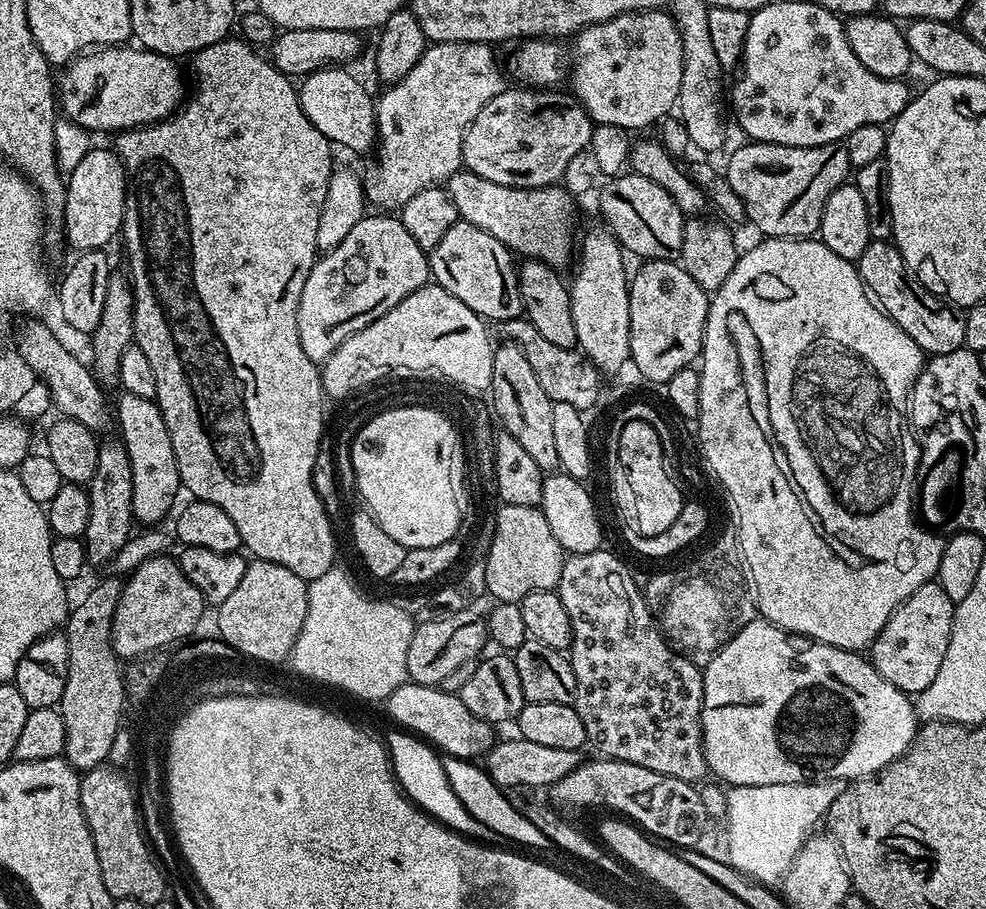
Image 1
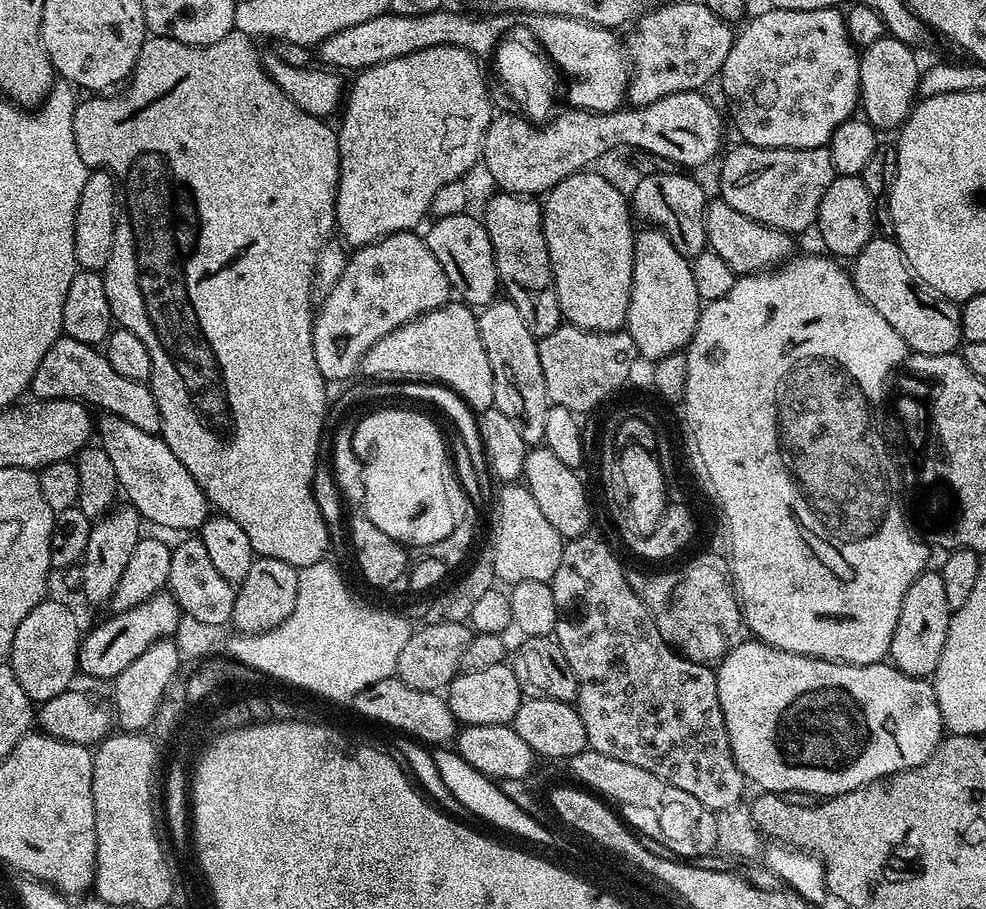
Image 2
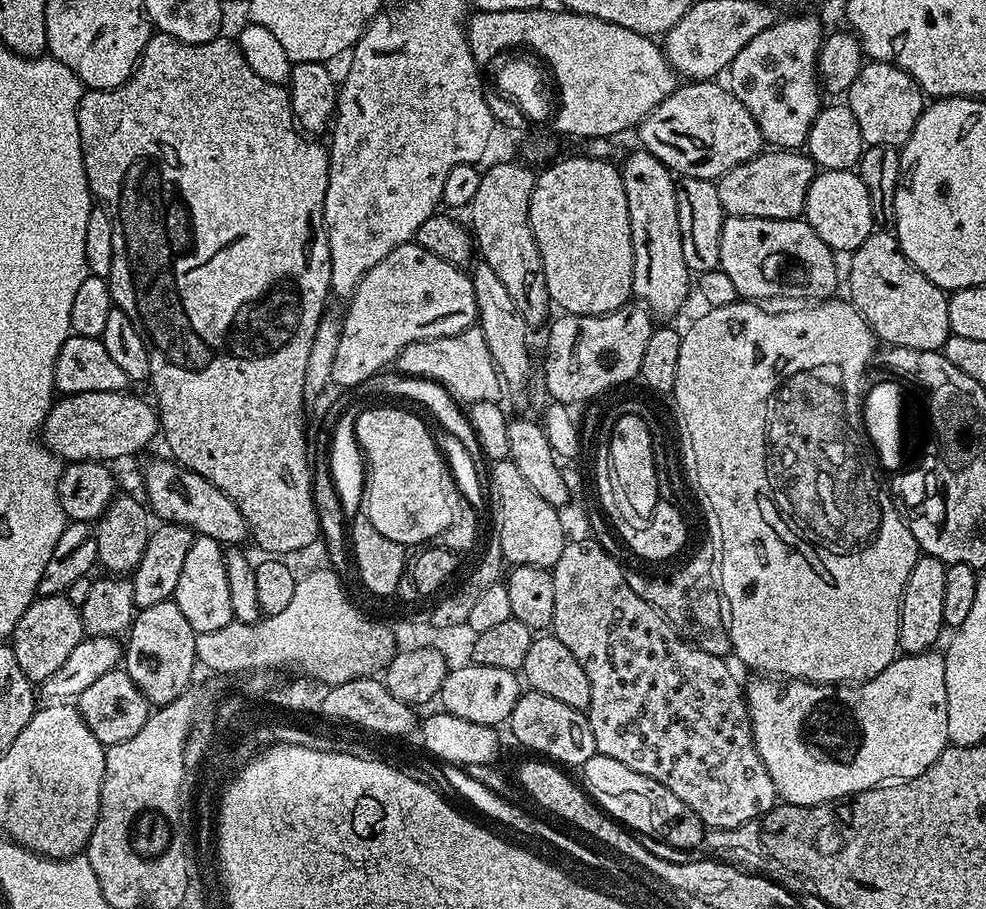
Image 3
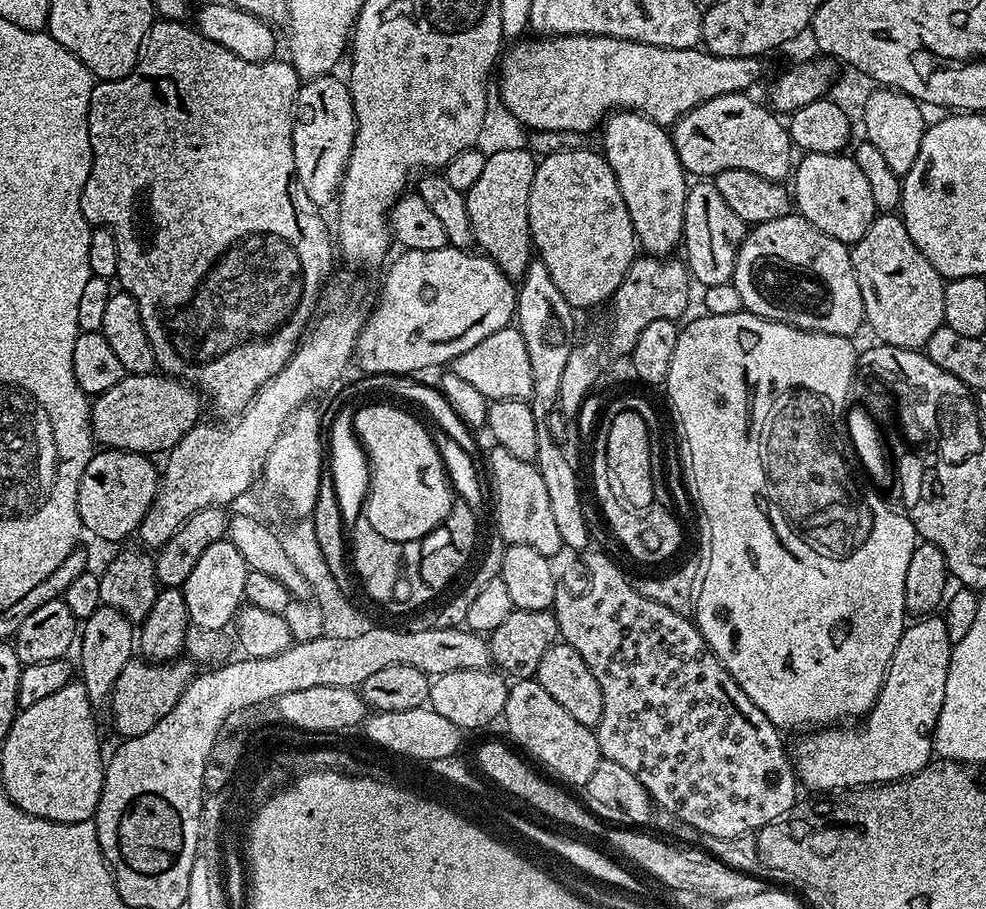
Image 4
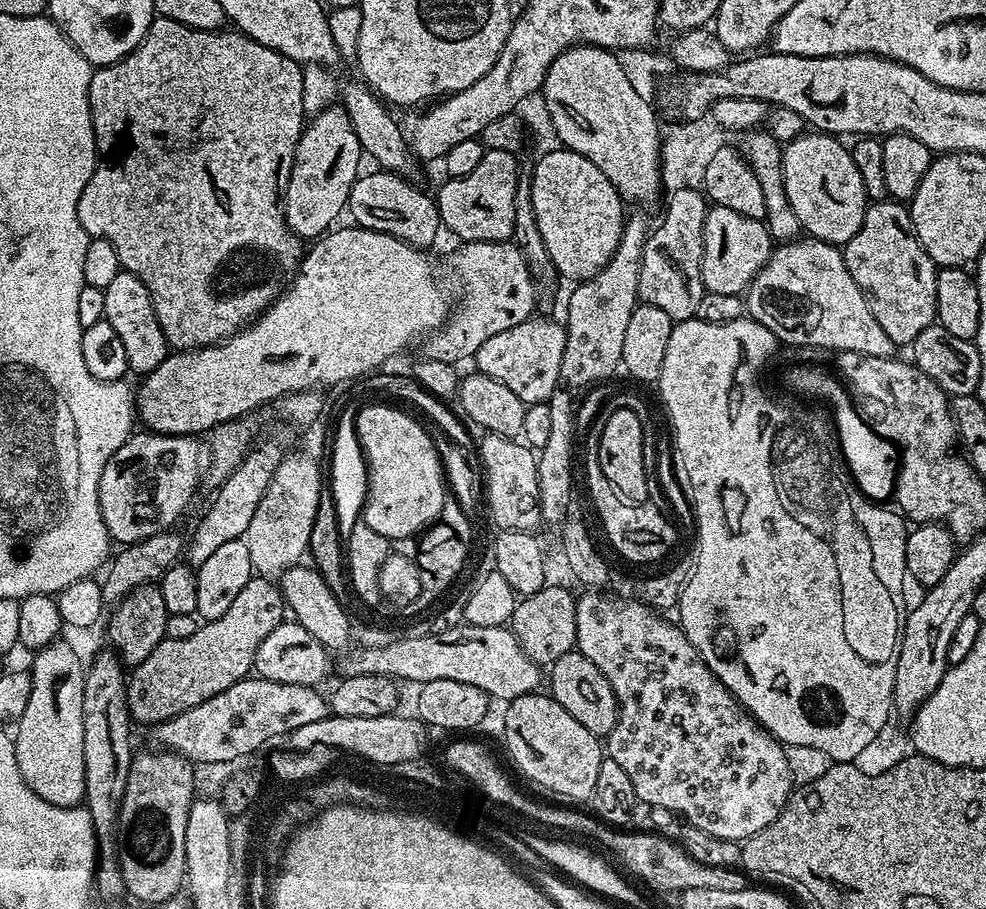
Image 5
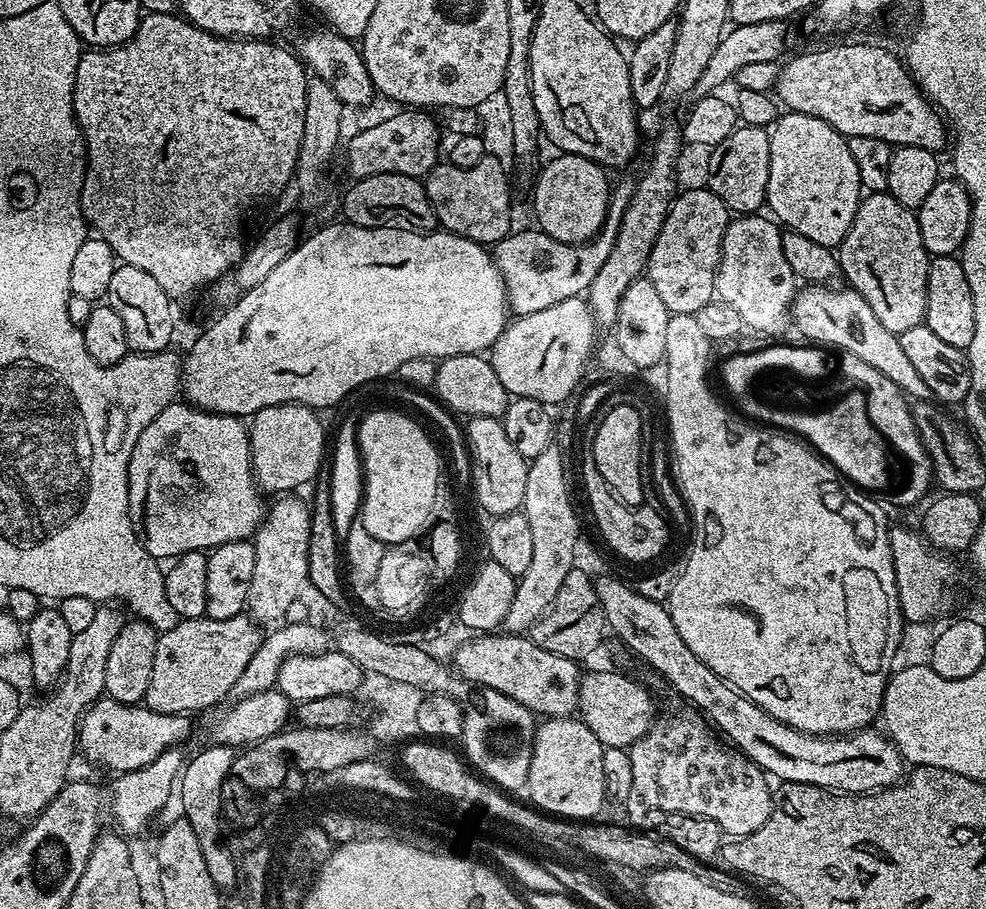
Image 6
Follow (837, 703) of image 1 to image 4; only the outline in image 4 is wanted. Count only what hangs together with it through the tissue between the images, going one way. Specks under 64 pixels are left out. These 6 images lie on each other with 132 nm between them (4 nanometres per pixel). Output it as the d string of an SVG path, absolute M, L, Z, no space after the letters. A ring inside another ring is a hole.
M928 614L912 623L900 635L894 658L884 675L884 684L866 717L868 728L825 726L801 735L804 737L796 744L796 754L794 750L794 767L803 787L805 784L813 788L816 794L832 794L837 790L891 784L893 780L903 780L905 776L914 775L933 759L936 723L946 698L946 674L950 670L953 645L950 634L946 634L946 622L939 615Z

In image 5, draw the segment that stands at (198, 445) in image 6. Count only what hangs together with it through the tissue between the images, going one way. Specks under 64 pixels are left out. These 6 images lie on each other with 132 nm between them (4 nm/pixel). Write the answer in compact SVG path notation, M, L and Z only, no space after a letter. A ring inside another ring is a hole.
M136 430L128 440L106 462L102 478L98 482L98 506L102 522L106 522L108 535L117 545L127 546L148 539L152 535L177 527L176 520L184 516L184 511L192 504L192 495L202 480L202 458L200 448L191 436L167 436L151 430Z

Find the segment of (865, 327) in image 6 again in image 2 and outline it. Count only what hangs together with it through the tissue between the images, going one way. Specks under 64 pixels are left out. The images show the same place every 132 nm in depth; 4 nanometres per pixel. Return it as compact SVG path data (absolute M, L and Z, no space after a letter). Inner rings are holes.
M719 198L709 199L708 205L704 207L704 225L706 226L707 247L737 277L751 276L757 272L771 269L781 262L792 259L793 237L787 232L766 226L757 220L746 218L746 214L738 214L734 206L730 206L725 200Z

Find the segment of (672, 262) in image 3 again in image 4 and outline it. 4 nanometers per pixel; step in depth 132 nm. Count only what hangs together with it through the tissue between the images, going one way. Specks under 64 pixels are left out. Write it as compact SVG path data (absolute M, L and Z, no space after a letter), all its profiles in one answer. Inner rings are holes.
M623 110L613 111L603 121L603 128L602 155L614 170L618 190L622 190L622 198L630 210L637 245L647 255L671 257L684 239L684 207L690 187L671 135L648 117Z

